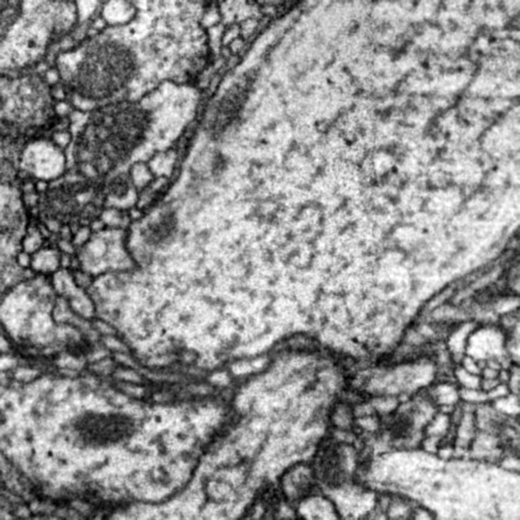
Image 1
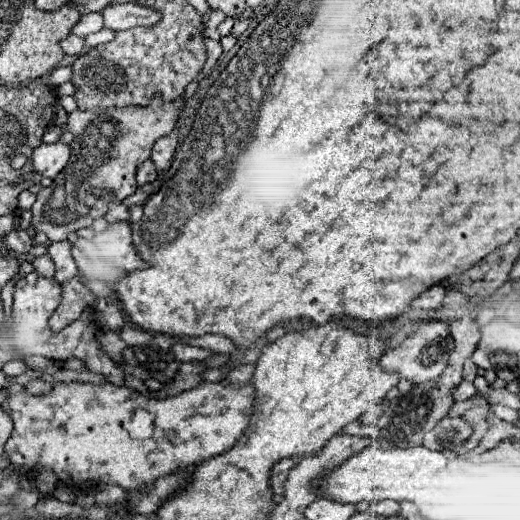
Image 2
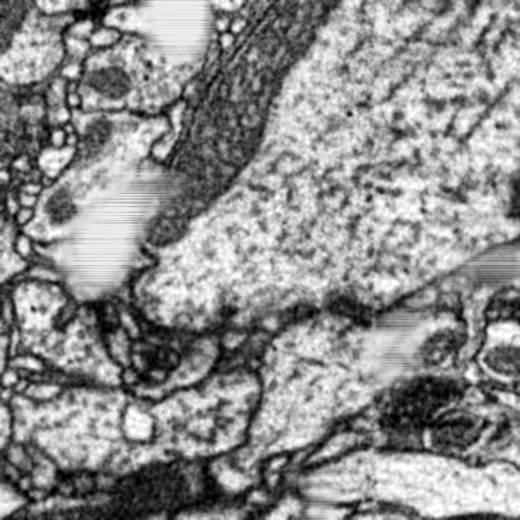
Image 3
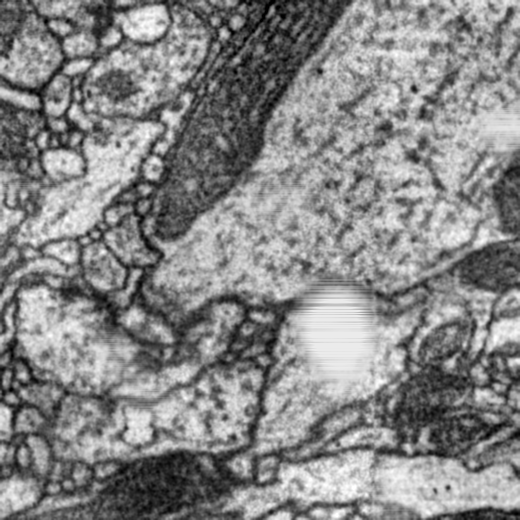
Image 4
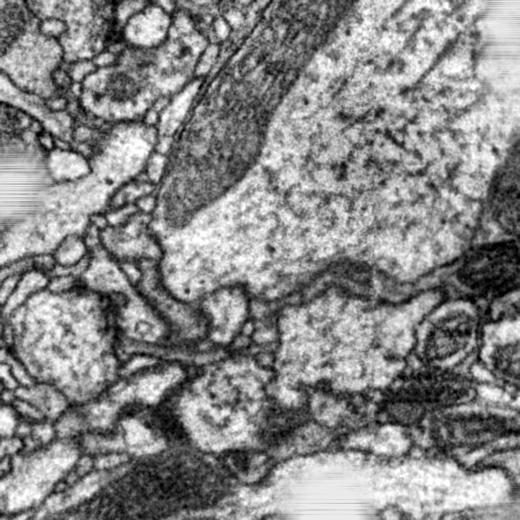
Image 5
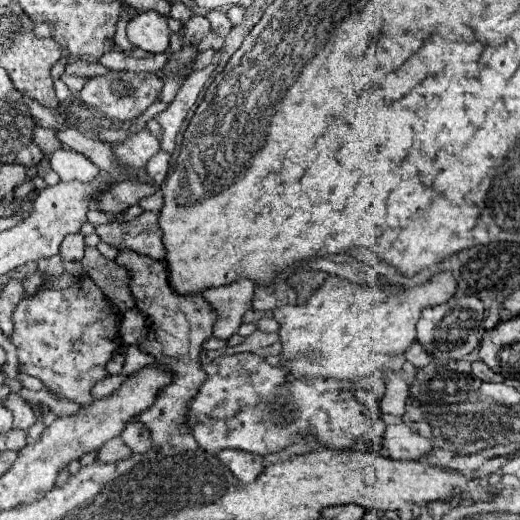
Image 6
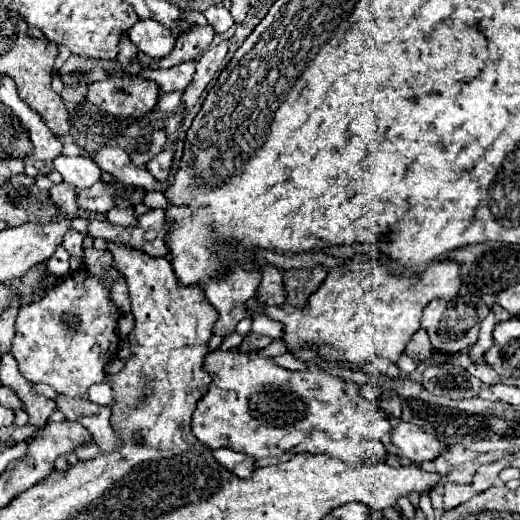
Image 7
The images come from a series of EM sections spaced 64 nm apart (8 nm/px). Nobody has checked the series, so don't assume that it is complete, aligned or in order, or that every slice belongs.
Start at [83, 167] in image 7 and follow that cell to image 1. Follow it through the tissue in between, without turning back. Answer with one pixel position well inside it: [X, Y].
[42, 160]

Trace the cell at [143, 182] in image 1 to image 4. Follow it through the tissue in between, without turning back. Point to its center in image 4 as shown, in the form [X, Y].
[153, 169]

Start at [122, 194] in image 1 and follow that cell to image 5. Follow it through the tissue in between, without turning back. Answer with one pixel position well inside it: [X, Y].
[66, 210]

